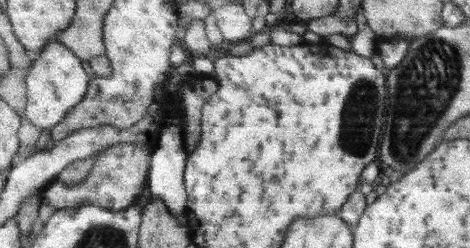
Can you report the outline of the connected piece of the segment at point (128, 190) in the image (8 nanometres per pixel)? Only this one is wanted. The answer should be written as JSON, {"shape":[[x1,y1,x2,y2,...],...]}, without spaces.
{"shape":[[119,143,111,145,97,157,96,166,88,174,87,180,70,187,59,180,53,181,42,191,44,201,55,209,93,205,120,211,135,205,143,194,148,182,148,172,152,161,152,147,145,143]]}

